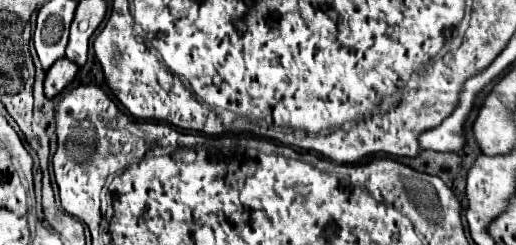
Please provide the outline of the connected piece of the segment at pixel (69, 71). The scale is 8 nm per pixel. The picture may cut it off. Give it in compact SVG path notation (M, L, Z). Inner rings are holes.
M61 58L59 62L55 62L49 68L47 78L45 78L45 96L49 100L59 96L75 80L75 74L77 74L77 66L71 60Z

